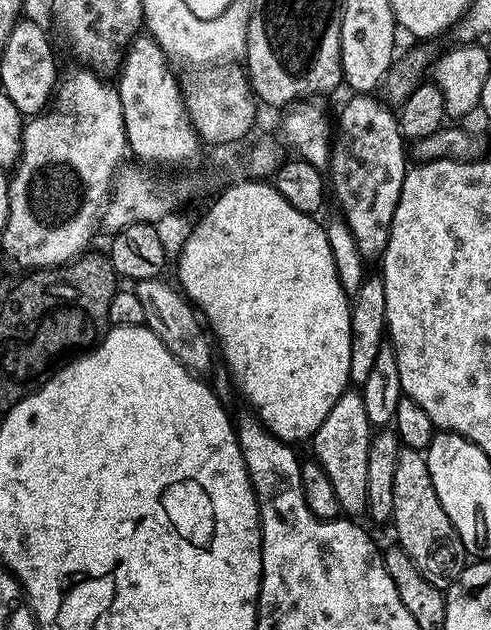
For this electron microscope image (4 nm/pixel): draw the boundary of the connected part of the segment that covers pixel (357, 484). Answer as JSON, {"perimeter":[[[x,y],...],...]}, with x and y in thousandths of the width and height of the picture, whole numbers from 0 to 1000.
{"perimeter":[[[707,619],[695,627],[690,638],[674,644],[674,657],[658,663],[658,676],[650,676],[633,700],[635,729],[658,740],[666,759],[674,759],[682,790],[690,790],[697,814],[711,822],[733,821],[747,803],[747,714],[760,689],[747,651],[739,651],[733,621]]]}

